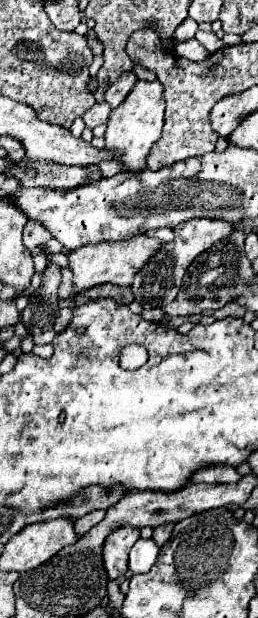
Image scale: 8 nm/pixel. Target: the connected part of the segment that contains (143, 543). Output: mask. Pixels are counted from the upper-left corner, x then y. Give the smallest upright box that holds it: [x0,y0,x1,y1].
[130,539,160,573]

